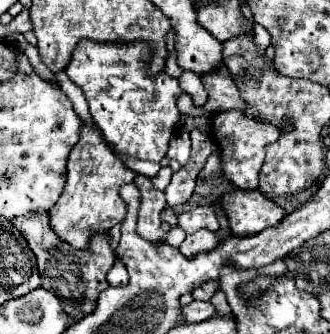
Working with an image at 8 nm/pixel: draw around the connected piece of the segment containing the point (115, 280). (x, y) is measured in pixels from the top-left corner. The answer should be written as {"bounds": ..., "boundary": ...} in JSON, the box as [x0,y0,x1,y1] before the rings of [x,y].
{"bounds":[107,263,127,285],"boundary":[[[115,263],[111,271],[107,273],[107,281],[111,285],[125,285],[127,283],[127,273],[123,273],[123,263]]]}

